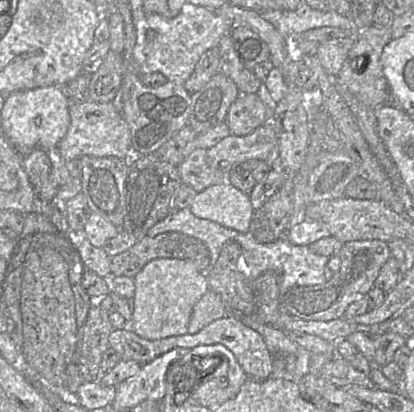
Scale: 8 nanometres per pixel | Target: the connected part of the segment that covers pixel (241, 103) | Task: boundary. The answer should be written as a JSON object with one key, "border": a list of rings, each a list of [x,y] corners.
{"border":[[[240,93],[231,104],[225,120],[230,134],[244,136],[270,123],[275,104],[270,97],[266,99],[258,93]]]}

